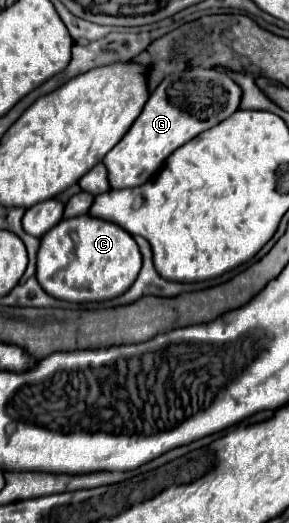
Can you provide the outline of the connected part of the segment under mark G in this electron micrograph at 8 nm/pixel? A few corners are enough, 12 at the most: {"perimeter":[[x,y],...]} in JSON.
{"perimeter":[[215,68],[163,78],[103,160],[111,188],[151,180],[229,118],[241,88]]}

